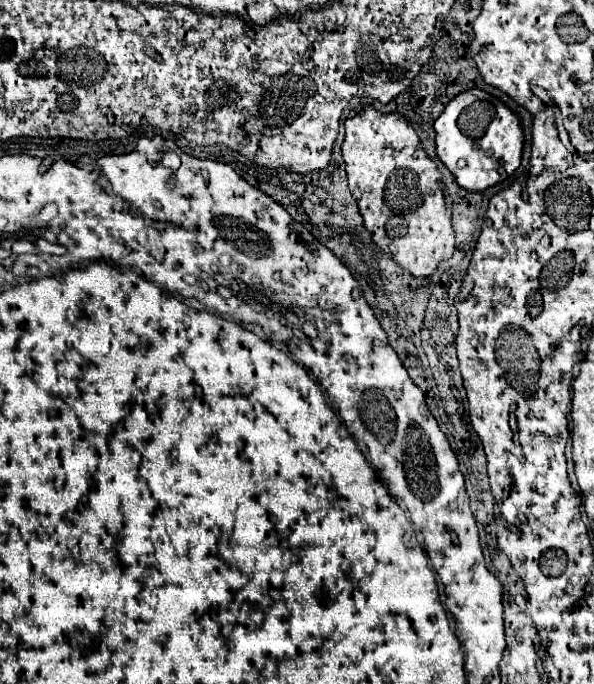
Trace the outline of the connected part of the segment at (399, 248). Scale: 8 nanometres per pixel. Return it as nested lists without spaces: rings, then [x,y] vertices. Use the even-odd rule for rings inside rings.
[[[367,105],[361,113],[345,121],[343,161],[347,171],[349,189],[363,215],[363,225],[371,233],[375,245],[391,255],[399,267],[409,271],[413,277],[429,277],[441,261],[451,259],[455,251],[455,231],[451,227],[451,213],[447,213],[443,197],[443,181],[437,165],[421,149],[421,141],[407,119],[399,113],[381,115],[377,109]]]

